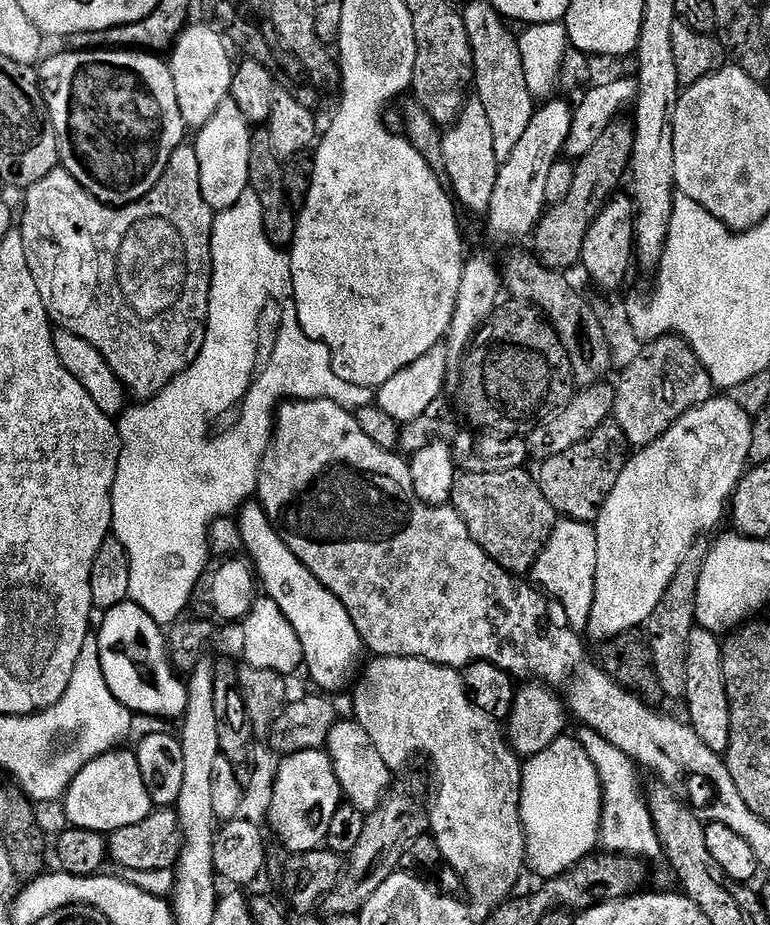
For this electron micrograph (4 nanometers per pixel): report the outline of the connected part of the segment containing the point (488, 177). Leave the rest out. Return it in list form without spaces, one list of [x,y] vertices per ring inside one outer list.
[[[469,98],[455,124],[443,133],[442,158],[444,159],[443,175],[448,175],[451,195],[461,209],[468,212],[487,213],[494,198],[494,182],[502,161],[494,154],[494,134],[490,131],[490,118],[486,106],[479,98]]]

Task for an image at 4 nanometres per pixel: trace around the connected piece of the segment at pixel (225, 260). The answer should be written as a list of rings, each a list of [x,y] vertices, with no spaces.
[[[247,191],[224,212],[215,213],[212,222],[212,285],[210,286],[210,302],[208,303],[208,325],[206,338],[198,358],[178,378],[168,383],[157,396],[151,400],[137,403],[137,408],[129,407],[119,417],[120,457],[118,470],[112,487],[112,532],[117,540],[122,541],[130,558],[130,600],[142,606],[146,614],[156,617],[157,624],[171,626],[189,611],[192,603],[192,591],[198,578],[209,567],[210,553],[208,550],[208,531],[218,518],[232,516],[256,496],[256,483],[260,477],[260,463],[269,444],[272,443],[272,430],[277,407],[289,400],[332,400],[338,406],[349,410],[365,408],[374,402],[373,389],[366,386],[354,386],[354,382],[346,382],[334,374],[332,359],[328,347],[314,342],[302,330],[298,322],[298,310],[292,285],[292,261],[287,251],[281,250],[269,242],[262,226],[262,202],[258,202],[258,194]]]

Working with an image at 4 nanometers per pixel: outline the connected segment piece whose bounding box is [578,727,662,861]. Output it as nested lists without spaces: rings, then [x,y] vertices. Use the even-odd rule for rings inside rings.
[[[581,727],[578,732],[580,745],[590,754],[590,762],[598,770],[600,784],[604,787],[604,809],[600,819],[600,844],[603,851],[618,856],[631,856],[648,860],[660,860],[662,853],[654,822],[650,818],[648,798],[645,789],[640,789],[640,776],[634,761],[611,745],[594,730]],[[645,856],[645,857],[644,857]],[[648,859],[648,860],[647,860]]]

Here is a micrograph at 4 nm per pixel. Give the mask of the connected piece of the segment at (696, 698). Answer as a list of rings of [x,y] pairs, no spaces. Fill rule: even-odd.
[[[699,626],[690,634],[690,650],[686,654],[686,694],[683,701],[689,714],[688,724],[710,750],[724,754],[730,746],[730,706],[724,685],[722,640],[719,635]]]

